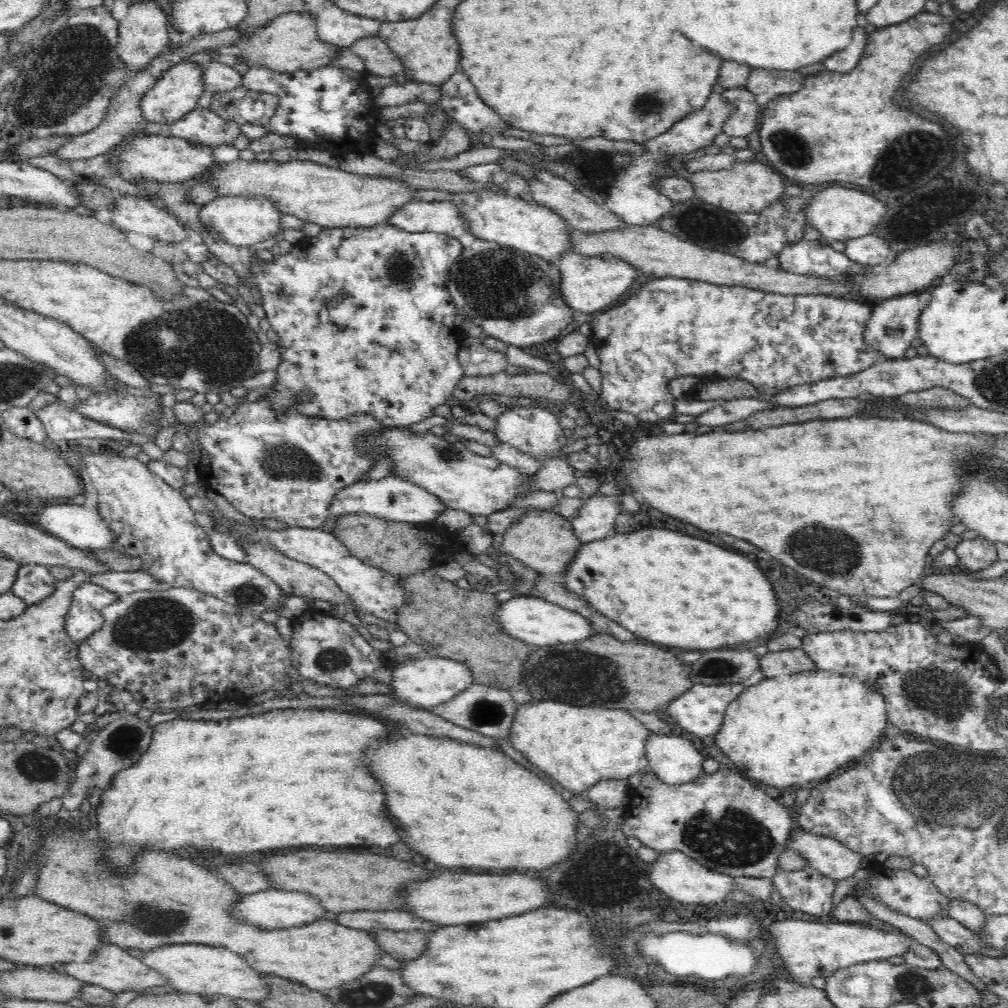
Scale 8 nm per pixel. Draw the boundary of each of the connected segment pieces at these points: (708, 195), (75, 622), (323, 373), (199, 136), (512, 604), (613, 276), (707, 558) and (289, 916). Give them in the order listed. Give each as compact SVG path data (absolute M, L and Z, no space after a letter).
M736 161L730 168L721 170L700 170L693 172L690 170L690 189L694 186L693 198L703 204L708 204L722 211L760 213L767 205L781 200L784 197L784 179L770 166L757 161Z
M85 580L74 591L67 629L74 642L80 644L88 641L94 633L102 628L102 611L114 604L119 594Z
M381 223L375 226L346 226L321 228L317 237L305 238L293 245L290 253L276 255L273 262L261 261L253 264L254 281L260 287L264 299L263 308L268 322L280 337L281 363L276 369L277 381L274 390L268 395L273 400L288 402L296 396L302 388L313 392L311 403L299 404L299 411L306 417L316 417L329 421L340 421L356 412L369 412L380 422L396 428L420 422L431 415L431 411L439 404L451 401L450 392L456 382L462 378L463 370L458 363L456 354L462 346L463 334L456 326L456 311L454 301L446 289L446 284L452 277L455 261L464 252L464 246L458 239L448 234L437 233L408 233L397 230L388 224Z
M196 107L171 126L171 136L208 148L234 142L239 124L224 120L210 109Z
M517 596L507 600L499 610L499 622L512 636L536 646L576 644L600 634L594 628L592 621L579 612L532 596Z
M576 253L561 255L556 261L556 268L559 271L559 278L556 279L556 287L566 308L571 311L598 312L610 306L620 297L627 288L633 284L638 276L634 268L627 266L624 262L606 257L586 257Z
M664 528L618 531L618 534L604 540L584 543L569 573L564 576L564 583L568 590L583 594L594 608L618 620L630 632L650 642L686 650L738 648L754 640L768 640L778 634L780 620L784 616L784 606L772 580L754 560L712 542Z
M280 889L244 895L237 904L237 914L244 920L272 930L274 928L300 928L321 921L328 918L328 911L322 899L315 894Z

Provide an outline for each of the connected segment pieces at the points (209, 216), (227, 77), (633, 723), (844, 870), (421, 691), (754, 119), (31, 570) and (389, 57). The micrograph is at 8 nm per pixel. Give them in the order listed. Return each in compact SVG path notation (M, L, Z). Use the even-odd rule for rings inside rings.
M216 198L201 208L199 220L209 232L215 232L219 238L232 248L249 248L254 247L254 244L272 239L278 232L281 231L279 219L281 215L273 208L273 204L264 198Z
M211 60L198 64L198 67L200 67L202 83L204 83L203 90L211 93L224 92L234 90L241 85L241 75L234 66Z
M532 698L529 702L517 706L510 730L506 734L506 740L530 764L546 772L562 788L580 795L586 790L589 792L597 782L610 779L637 779L647 772L648 757L646 757L645 743L648 732L649 730L644 728L628 711L584 708L552 700Z
M800 830L792 833L791 841L790 848L803 852L812 868L833 880L850 878L860 868L863 855L839 840Z
M423 654L421 658L406 661L394 667L391 686L396 695L406 697L420 707L432 707L449 702L458 694L462 694L464 690L472 688L474 684L476 684L476 679L474 679L473 672L463 662Z
M743 87L725 89L722 101L728 107L726 120L722 122L722 132L726 136L749 136L758 124L758 105L754 93Z
M39 564L21 565L18 580L11 590L26 604L40 604L57 593L58 580L50 574L48 566Z
M379 36L361 38L349 46L364 63L364 70L372 76L394 77L402 73L402 65Z

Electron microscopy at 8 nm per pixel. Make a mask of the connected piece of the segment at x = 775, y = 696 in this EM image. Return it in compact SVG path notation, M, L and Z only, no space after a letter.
M818 669L816 672L801 672L791 675L782 675L772 679L764 680L764 682L747 688L744 694L740 694L737 700L732 701L725 712L725 718L714 736L716 748L726 755L726 758L736 766L739 772L742 772L746 778L750 780L758 780L762 786L768 788L776 788L782 790L783 794L794 792L800 788L812 787L823 783L832 772L837 772L848 762L856 761L858 757L862 757L867 751L870 751L872 744L876 744L883 737L884 727L886 726L886 701L882 699L872 688L865 686L864 683L855 680L855 678L847 678L846 676L836 675Z

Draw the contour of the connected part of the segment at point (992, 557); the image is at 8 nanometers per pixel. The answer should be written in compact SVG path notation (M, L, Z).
M986 536L961 541L955 546L958 565L964 568L964 572L978 572L990 568L999 560L994 544L995 542Z

